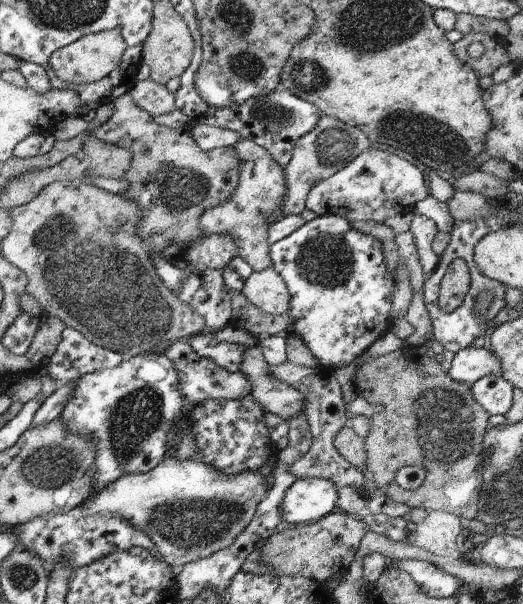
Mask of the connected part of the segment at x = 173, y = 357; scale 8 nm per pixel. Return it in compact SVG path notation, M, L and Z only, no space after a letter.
M177 340L164 350L164 353L176 367L176 372L180 377L180 392L184 396L186 401L186 411L192 410L192 408L208 400L208 398L214 400L214 398L228 399L241 399L243 396L250 395L252 392L252 386L250 386L250 380L244 376L244 372L241 370L235 373L228 372L223 368L220 368L210 358L202 358L198 356L190 344L185 340Z

